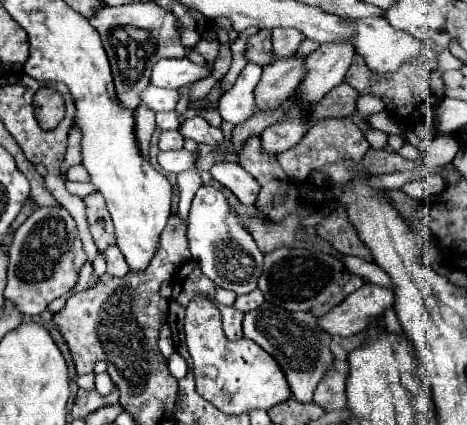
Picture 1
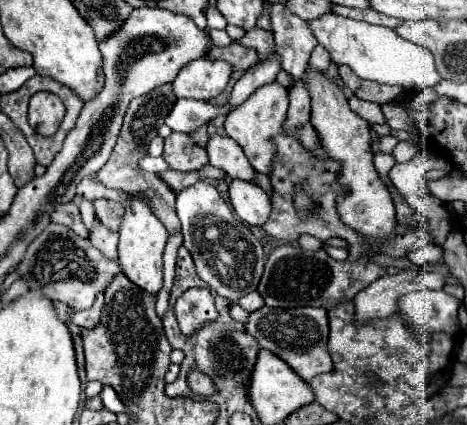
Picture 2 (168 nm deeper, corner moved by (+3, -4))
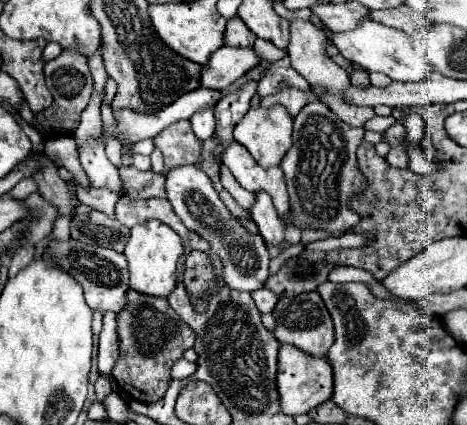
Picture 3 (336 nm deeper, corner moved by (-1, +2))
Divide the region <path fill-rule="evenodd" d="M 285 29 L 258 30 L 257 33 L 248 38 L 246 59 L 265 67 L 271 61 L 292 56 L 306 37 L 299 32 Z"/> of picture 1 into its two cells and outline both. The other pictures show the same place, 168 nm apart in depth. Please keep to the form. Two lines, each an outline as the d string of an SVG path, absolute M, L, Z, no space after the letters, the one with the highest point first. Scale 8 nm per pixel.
M274 28L272 30L272 61L290 57L299 48L301 42L303 42L306 37L299 32L291 32L291 30L285 30L286 28Z
M268 29L258 30L257 33L248 38L246 59L265 67L272 61L272 50L272 31Z

